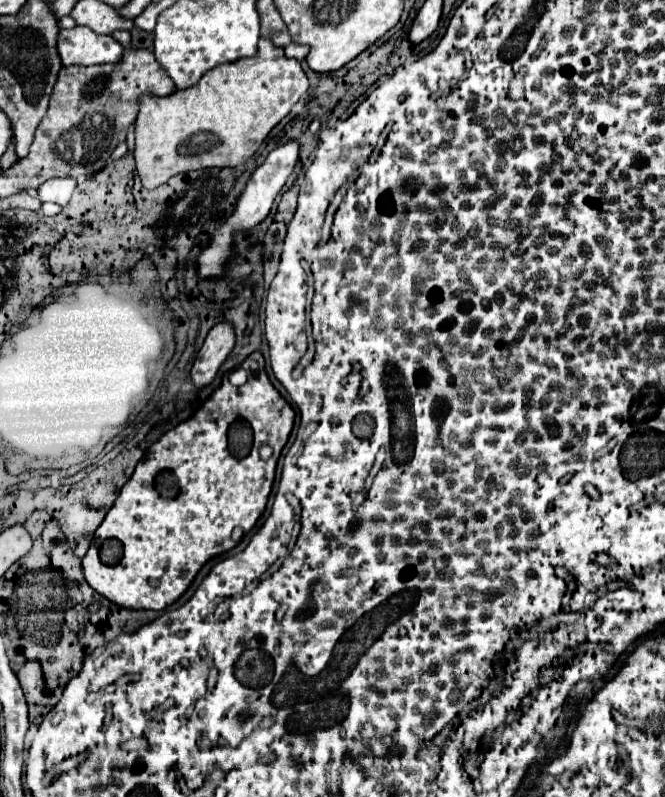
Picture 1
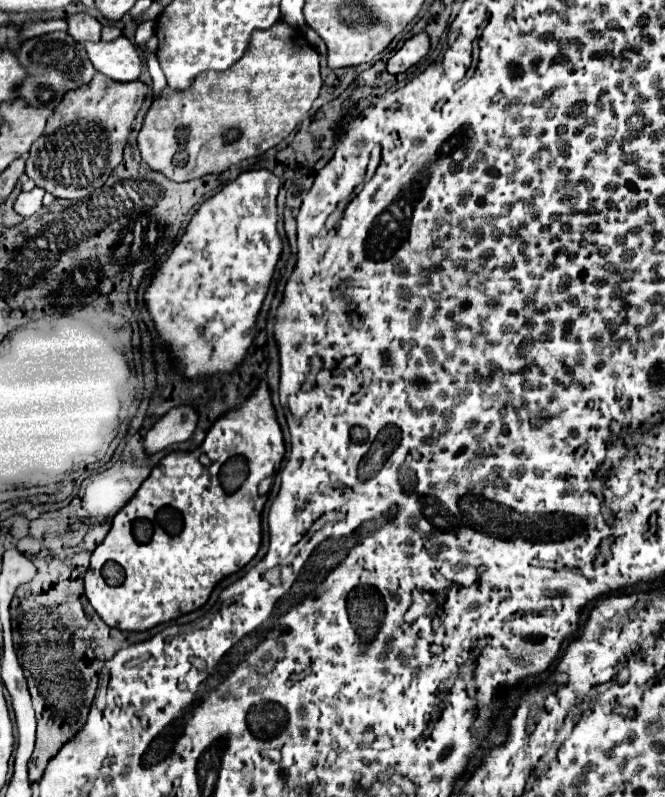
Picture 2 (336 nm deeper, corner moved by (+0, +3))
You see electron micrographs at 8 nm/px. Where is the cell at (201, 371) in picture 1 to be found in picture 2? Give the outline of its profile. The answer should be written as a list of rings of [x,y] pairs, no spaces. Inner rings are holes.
[[[192,406],[172,408],[146,432],[144,438],[146,454],[156,454],[160,450],[166,450],[172,444],[188,440],[196,428],[196,420],[198,414]]]

